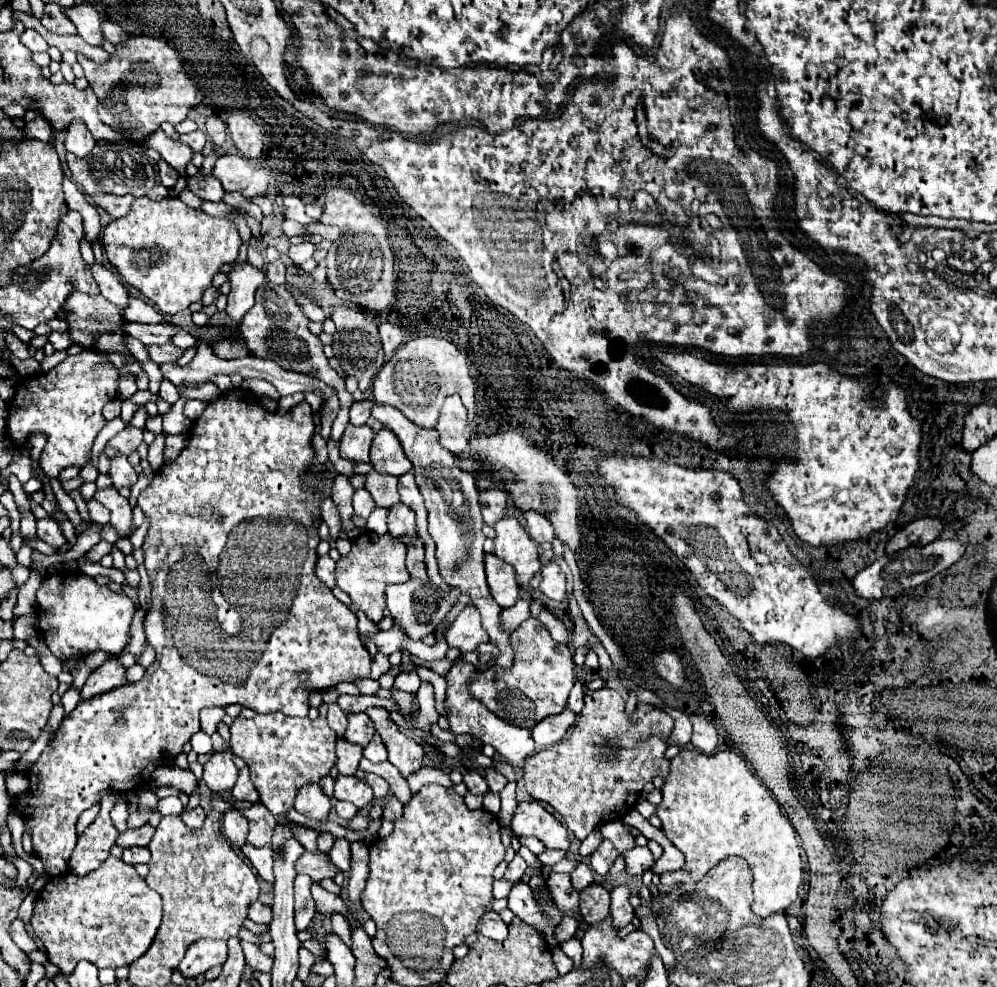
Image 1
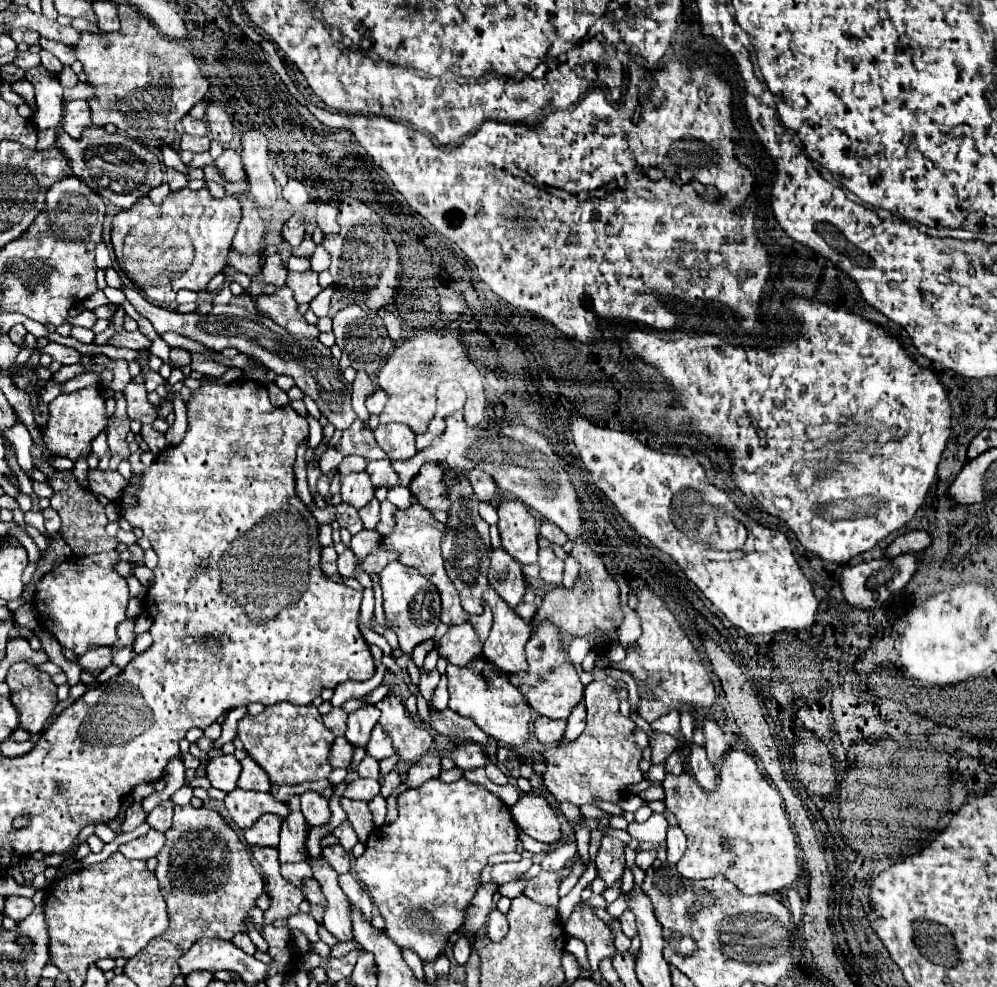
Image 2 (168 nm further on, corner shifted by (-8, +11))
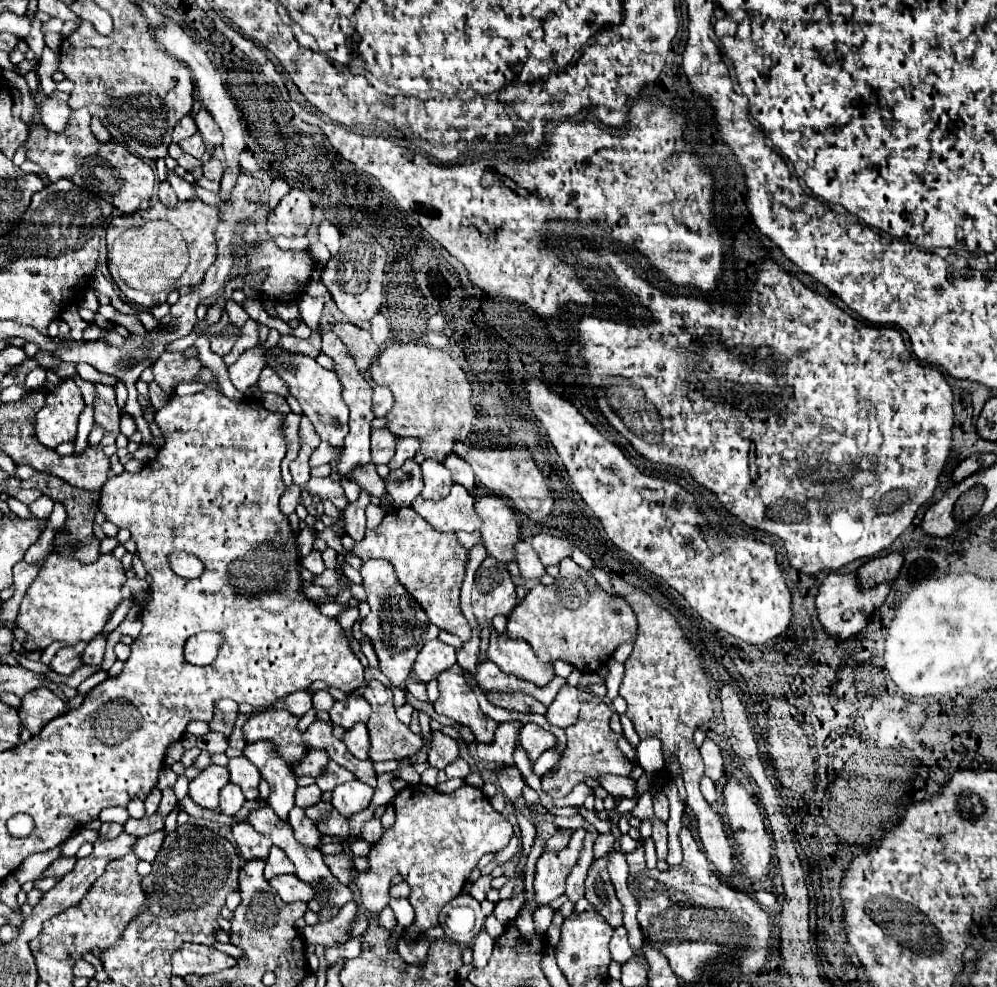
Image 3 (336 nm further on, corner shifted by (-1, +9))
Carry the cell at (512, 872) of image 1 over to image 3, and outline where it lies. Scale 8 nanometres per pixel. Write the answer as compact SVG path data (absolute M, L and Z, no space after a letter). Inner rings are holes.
M483 875L483 877L479 877L479 879L471 885L469 895L471 895L471 897L475 897L477 901L483 901L489 889L491 889L491 877L489 877L489 875Z

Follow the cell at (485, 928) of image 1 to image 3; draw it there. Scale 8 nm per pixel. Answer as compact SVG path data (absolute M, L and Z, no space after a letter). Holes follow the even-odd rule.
M481 931L481 933L477 935L475 943L473 943L473 965L475 965L477 969L485 967L487 961L489 961L491 951L493 951L493 939L491 939L485 931Z

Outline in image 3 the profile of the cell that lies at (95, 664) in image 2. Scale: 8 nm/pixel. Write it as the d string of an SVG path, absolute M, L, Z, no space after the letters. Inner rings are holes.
M77 643L73 647L63 647L55 653L55 657L51 659L49 667L59 673L59 675L71 675L77 667L81 667L81 659L79 653L85 649L85 643Z

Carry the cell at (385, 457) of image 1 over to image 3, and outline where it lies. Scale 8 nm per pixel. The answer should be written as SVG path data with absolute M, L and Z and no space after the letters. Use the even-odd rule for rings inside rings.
M387 427L373 429L371 431L371 461L375 465L389 463L395 455L395 443L397 443L397 437Z

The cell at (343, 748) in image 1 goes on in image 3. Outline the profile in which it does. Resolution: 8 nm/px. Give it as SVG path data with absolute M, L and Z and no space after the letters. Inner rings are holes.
M311 749L307 755L303 755L303 763L299 763L299 767L295 767L295 777L301 777L301 775L311 775L311 777L319 777L325 767L327 767L327 753L325 751L315 751Z

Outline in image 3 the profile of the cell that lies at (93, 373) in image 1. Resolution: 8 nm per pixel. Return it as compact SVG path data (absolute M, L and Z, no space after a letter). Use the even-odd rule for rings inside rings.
M67 379L47 395L45 407L35 415L35 437L45 447L55 449L59 443L75 441L77 419L85 401L75 381Z

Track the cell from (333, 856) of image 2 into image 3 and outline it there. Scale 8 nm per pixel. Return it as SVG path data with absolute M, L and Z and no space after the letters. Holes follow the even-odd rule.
M339 853L339 855L327 855L325 863L329 867L329 871L335 875L335 879L339 879L339 883L347 885L351 881L351 857L347 853Z

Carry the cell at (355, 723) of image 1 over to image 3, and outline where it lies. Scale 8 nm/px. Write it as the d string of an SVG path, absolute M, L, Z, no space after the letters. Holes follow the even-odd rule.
M351 693L345 701L335 701L329 709L331 723L341 727L351 727L357 721L367 721L371 715L371 705L363 699L361 693Z

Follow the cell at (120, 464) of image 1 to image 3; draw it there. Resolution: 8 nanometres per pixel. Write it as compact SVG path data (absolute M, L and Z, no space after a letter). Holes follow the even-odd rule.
M95 383L95 423L105 431L119 433L119 407L115 403L115 389L103 383Z

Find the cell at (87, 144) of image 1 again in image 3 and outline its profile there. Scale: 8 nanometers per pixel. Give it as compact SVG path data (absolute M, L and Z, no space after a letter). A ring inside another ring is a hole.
M43 99L39 105L39 115L41 115L41 123L53 131L59 133L67 127L69 115L71 115L71 107L65 101L57 101L57 99Z

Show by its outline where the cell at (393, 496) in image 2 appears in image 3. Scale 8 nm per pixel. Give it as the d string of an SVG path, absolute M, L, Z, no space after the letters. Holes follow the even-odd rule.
M369 463L369 467L355 467L355 471L351 471L351 475L347 475L347 479L355 481L355 483L357 483L363 491L367 491L369 495L383 497L383 493L385 493L385 483L383 483L383 479L377 475L373 463Z

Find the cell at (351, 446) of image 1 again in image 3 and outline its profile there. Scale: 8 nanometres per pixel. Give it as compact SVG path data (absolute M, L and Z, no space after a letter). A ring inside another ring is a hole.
M321 441L321 445L311 453L311 459L309 459L309 465L311 467L317 467L317 465L325 465L325 463L331 463L331 459L335 459L339 455L339 451L335 447L331 447L329 443Z

